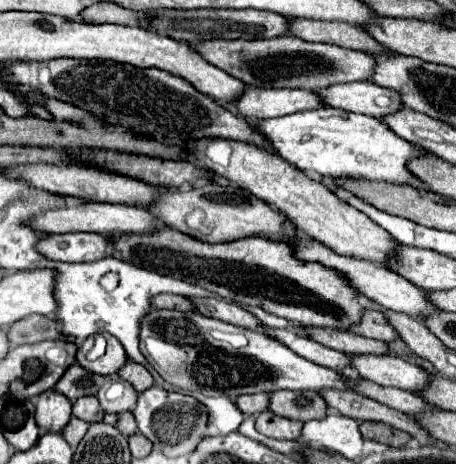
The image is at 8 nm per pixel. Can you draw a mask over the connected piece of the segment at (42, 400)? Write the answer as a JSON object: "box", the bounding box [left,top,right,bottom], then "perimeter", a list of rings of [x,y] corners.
{"box":[36,390,72,432],"perimeter":[[[48,390],[36,398],[36,424],[44,432],[62,432],[72,418],[72,402],[56,392]]]}

